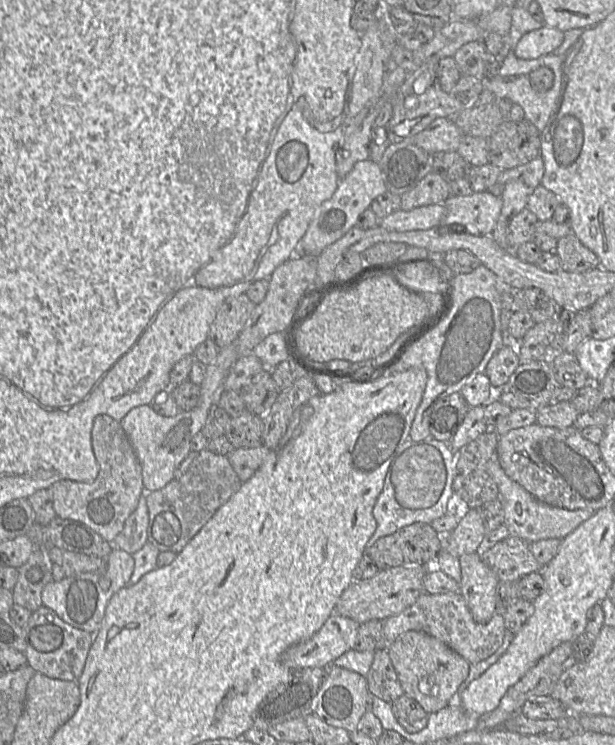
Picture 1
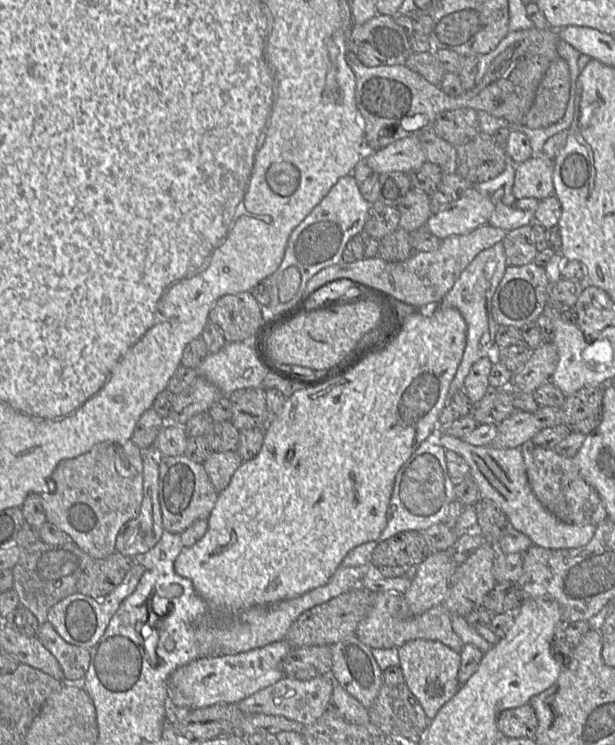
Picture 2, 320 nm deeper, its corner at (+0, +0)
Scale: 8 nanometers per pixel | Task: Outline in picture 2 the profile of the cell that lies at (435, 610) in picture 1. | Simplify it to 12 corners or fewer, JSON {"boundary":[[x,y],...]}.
{"boundary":[[373,592],[355,635],[371,649],[415,639],[460,653],[444,603],[413,615],[402,593]]}

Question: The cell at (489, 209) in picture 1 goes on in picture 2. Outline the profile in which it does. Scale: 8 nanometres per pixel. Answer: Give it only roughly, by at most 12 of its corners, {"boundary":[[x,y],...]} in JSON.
{"boundary":[[512,189],[491,195],[488,225],[506,232],[534,222],[535,198]]}

